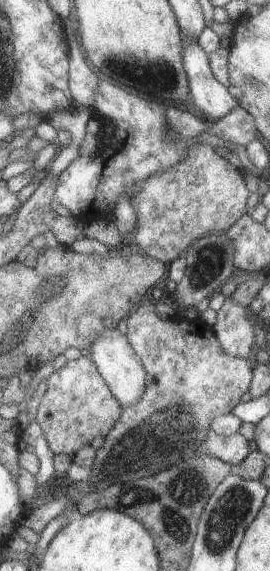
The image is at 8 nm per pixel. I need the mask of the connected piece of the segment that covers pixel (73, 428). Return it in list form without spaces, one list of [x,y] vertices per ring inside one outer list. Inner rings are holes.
[[[83,353],[77,361],[67,361],[65,367],[53,371],[47,379],[47,393],[37,409],[37,425],[41,427],[45,441],[53,455],[75,455],[95,437],[107,437],[123,417],[123,405],[101,375],[97,363],[89,353]]]

